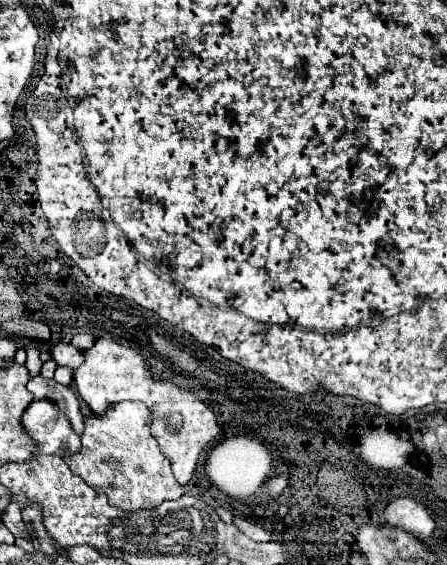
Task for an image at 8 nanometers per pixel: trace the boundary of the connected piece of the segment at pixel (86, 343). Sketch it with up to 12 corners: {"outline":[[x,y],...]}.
{"outline":[[88,333],[73,336],[71,344],[85,351],[95,342]]}

